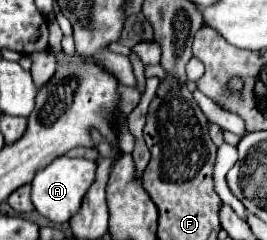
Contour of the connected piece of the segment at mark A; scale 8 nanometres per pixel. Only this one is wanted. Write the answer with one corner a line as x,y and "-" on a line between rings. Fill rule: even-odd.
58,157
46,169
38,171
32,181
32,203
36,211
52,223
66,223
80,211
80,203
96,179
96,163
88,159

